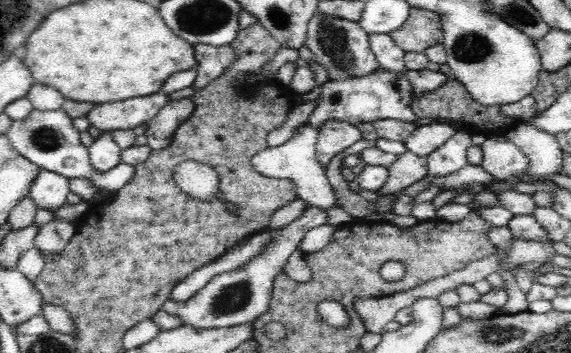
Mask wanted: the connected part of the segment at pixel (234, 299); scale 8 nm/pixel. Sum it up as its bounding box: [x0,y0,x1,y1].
[162,205,327,329]

